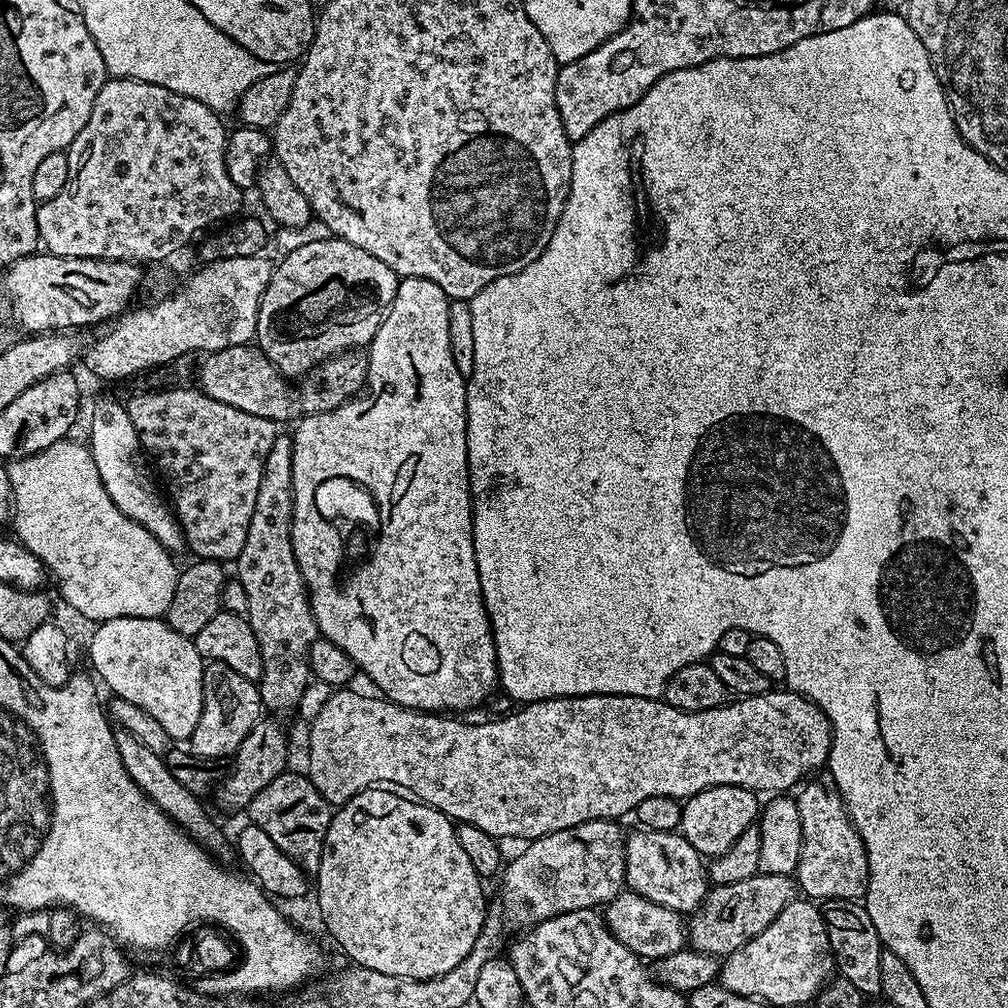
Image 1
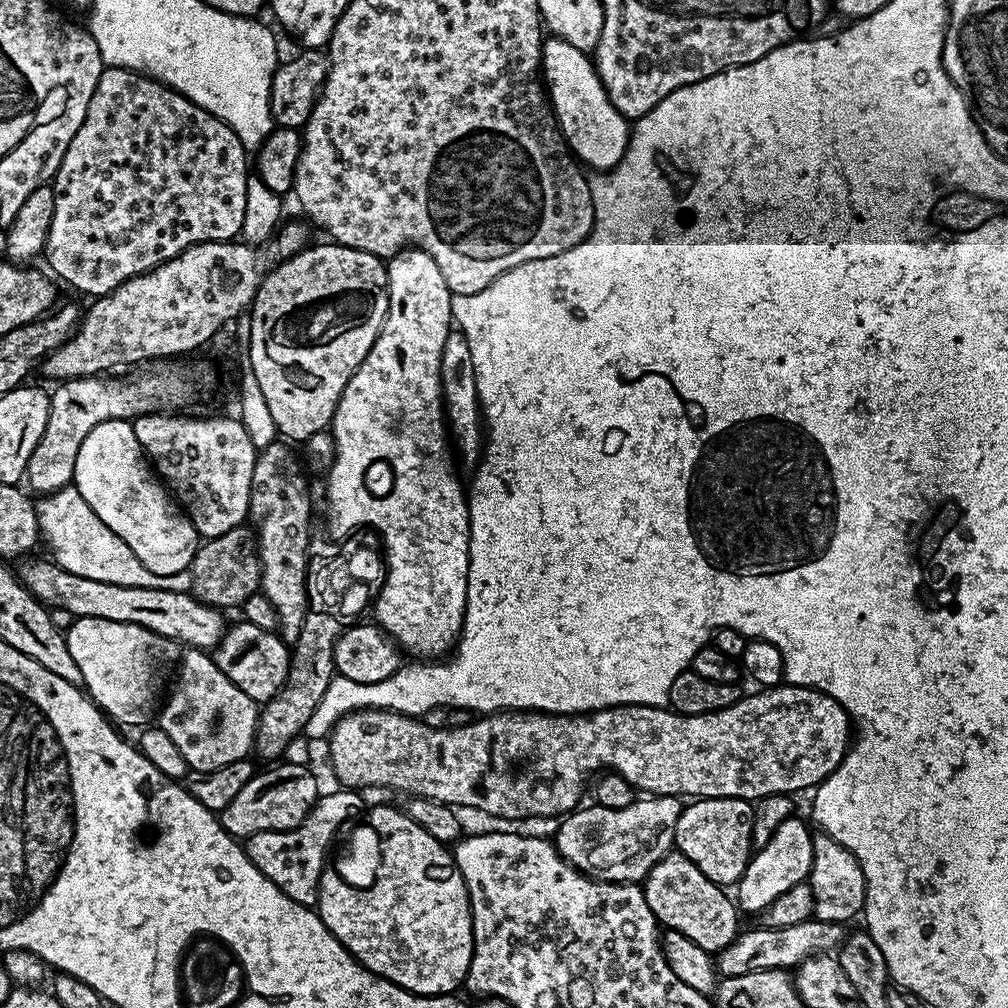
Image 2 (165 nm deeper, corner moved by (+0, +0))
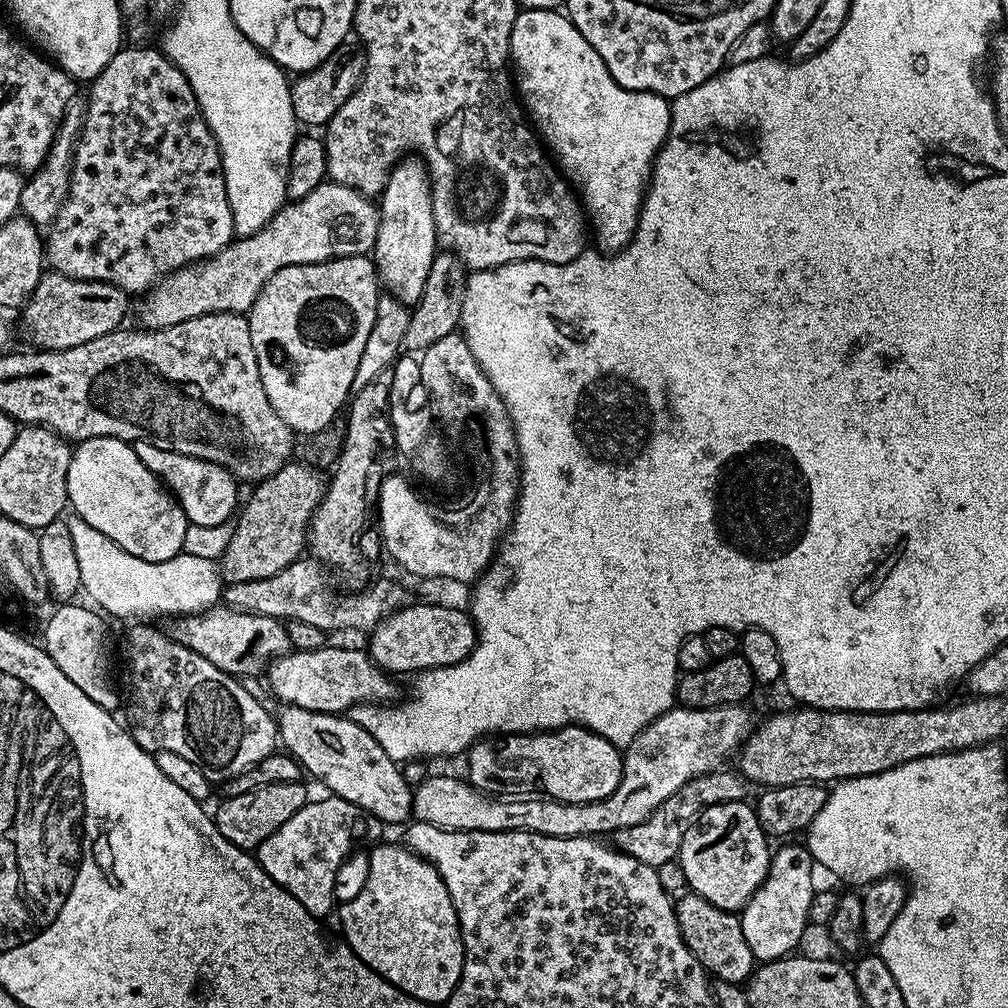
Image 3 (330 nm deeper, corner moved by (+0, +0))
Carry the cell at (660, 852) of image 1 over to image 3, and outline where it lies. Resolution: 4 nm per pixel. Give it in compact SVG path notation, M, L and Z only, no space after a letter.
M687 894L675 901L676 921L680 927L680 937L689 950L696 955L704 971L724 980L728 984L743 985L754 971L752 951L746 943L746 934L742 934L740 917L734 912L723 912L718 906L706 902L706 898Z

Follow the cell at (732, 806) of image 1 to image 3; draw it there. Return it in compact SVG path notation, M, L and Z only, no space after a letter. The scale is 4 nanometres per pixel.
M731 800L705 808L695 821L689 824L686 834L680 843L678 865L684 871L684 880L689 884L691 891L697 896L706 898L723 912L739 913L749 898L756 893L758 886L766 878L768 864L772 860L769 837L762 830L756 817L755 807L744 800Z

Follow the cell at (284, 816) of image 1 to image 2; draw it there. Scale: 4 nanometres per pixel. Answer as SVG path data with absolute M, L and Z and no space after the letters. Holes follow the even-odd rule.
M277 763L256 775L242 786L235 796L234 802L219 813L220 825L237 838L247 838L259 832L281 832L297 828L312 812L318 799L316 792L316 776L304 764ZM277 767L277 768L276 768Z

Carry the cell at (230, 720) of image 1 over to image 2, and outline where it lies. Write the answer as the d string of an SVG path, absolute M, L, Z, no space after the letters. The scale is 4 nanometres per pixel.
M189 647L178 661L180 677L158 712L158 727L178 746L192 772L209 772L249 759L256 743L258 705L242 694L207 651Z

